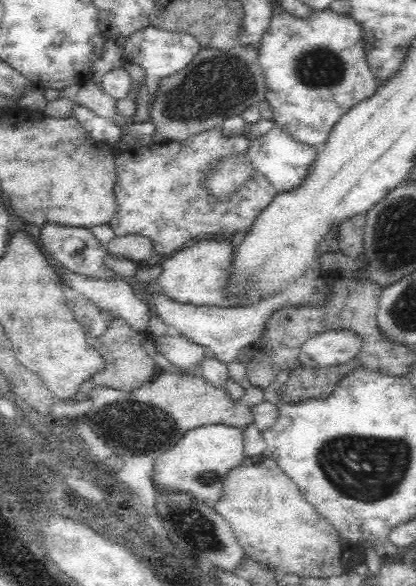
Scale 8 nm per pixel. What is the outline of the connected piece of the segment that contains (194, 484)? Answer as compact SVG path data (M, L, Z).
M209 423L209 425L189 431L177 443L177 447L173 447L173 451L159 455L159 459L155 463L155 479L161 485L191 491L193 495L205 499L207 505L215 507L215 503L221 497L225 477L235 467L243 465L245 459L247 459L247 455L245 455L243 429L233 427L229 423Z

